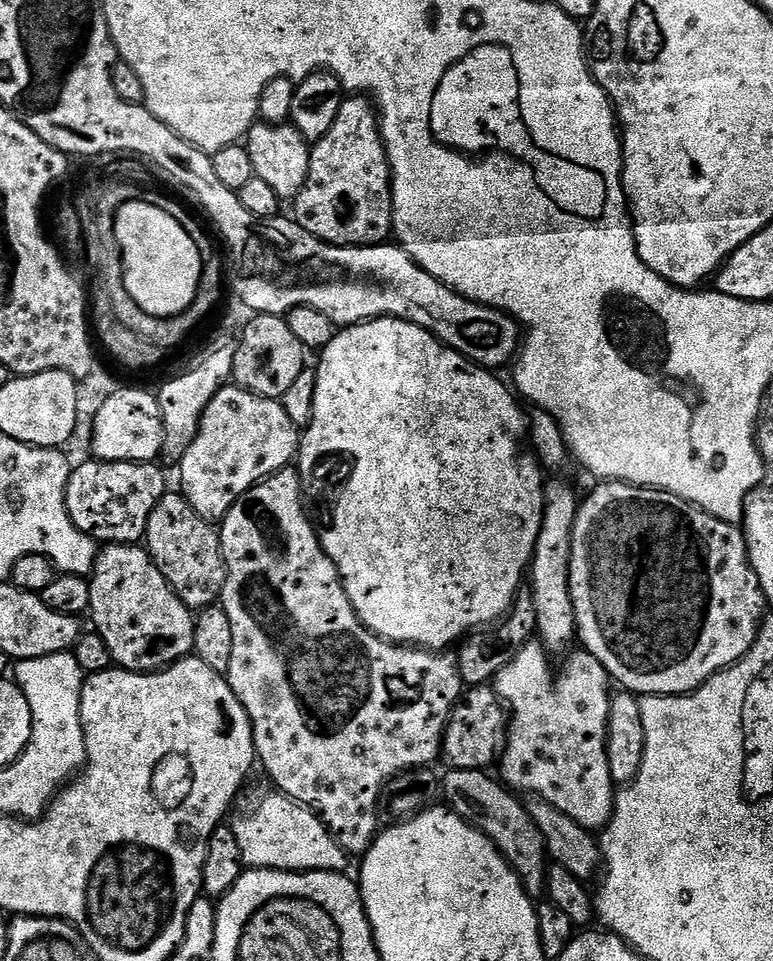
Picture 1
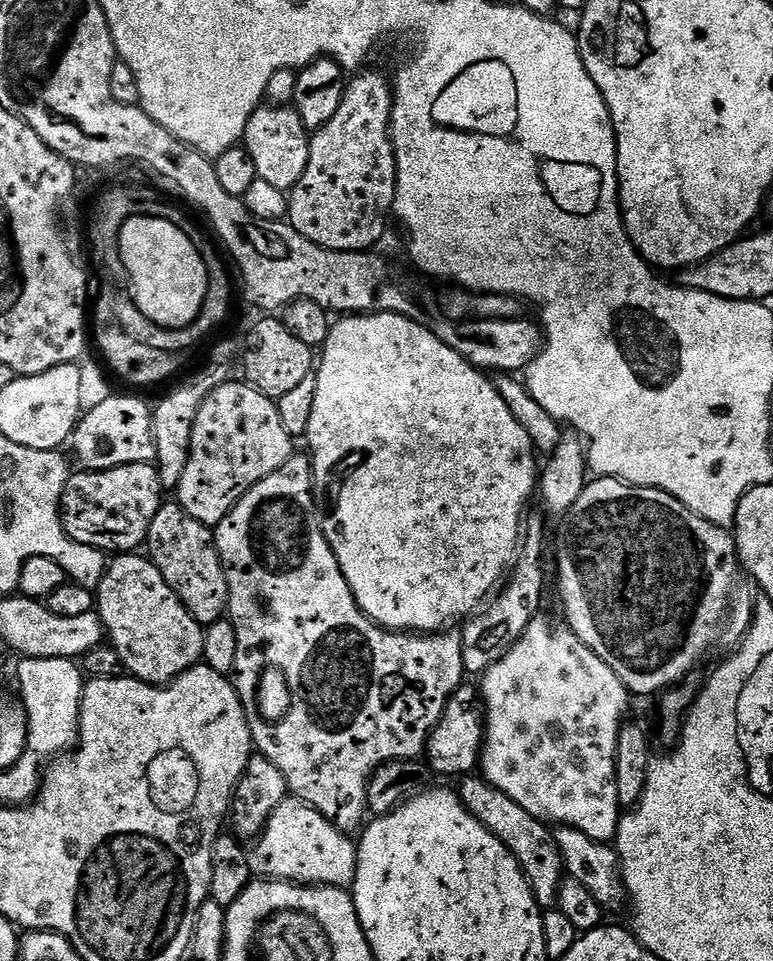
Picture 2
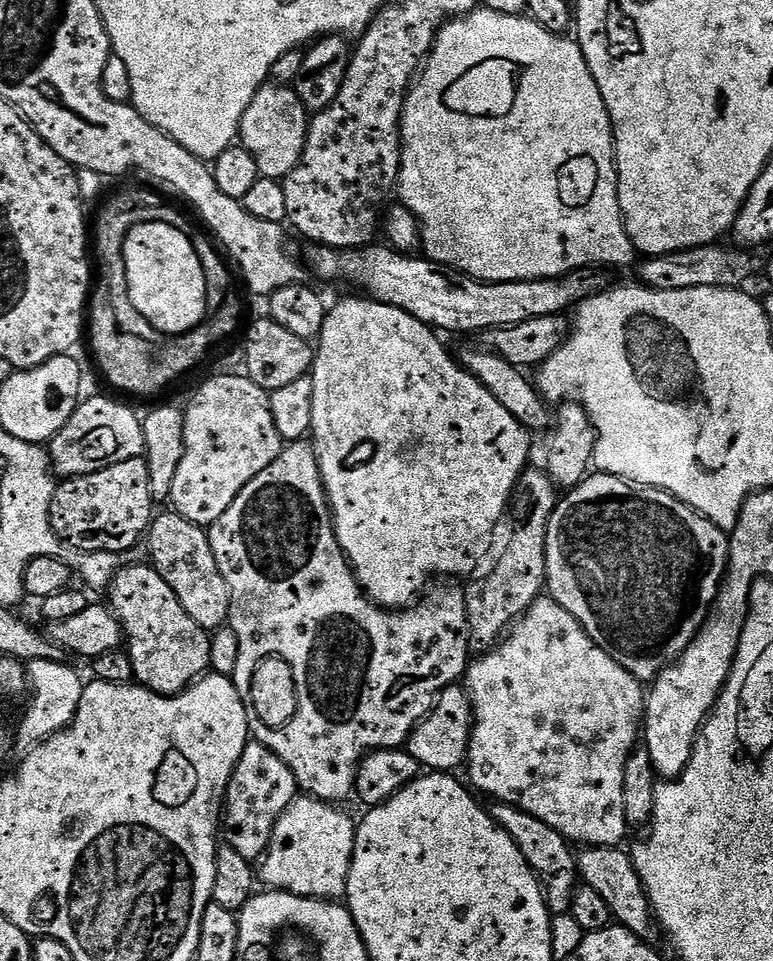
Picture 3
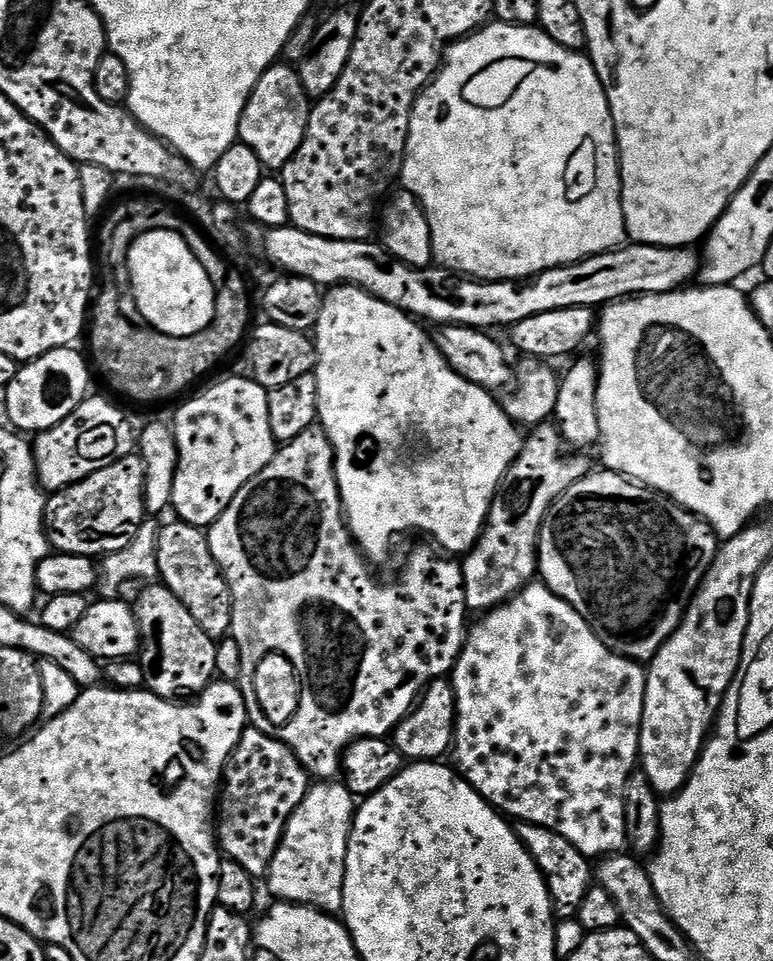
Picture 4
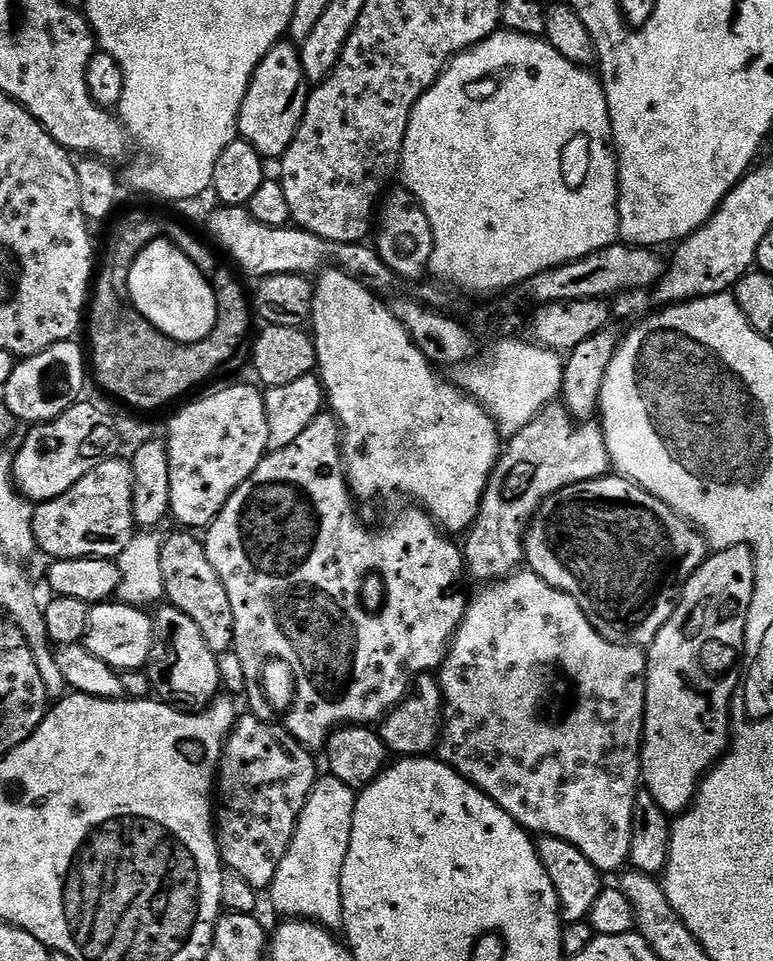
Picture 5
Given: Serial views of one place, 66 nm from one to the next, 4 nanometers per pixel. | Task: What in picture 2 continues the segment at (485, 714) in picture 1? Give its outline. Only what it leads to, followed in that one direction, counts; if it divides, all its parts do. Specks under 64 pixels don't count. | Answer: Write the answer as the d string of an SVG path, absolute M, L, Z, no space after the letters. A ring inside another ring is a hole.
M465 682L454 694L448 697L446 706L442 710L442 718L438 726L428 735L426 749L426 763L437 777L456 776L463 778L477 771L480 763L480 751L484 749L484 730L486 727L486 713L484 701L477 685Z

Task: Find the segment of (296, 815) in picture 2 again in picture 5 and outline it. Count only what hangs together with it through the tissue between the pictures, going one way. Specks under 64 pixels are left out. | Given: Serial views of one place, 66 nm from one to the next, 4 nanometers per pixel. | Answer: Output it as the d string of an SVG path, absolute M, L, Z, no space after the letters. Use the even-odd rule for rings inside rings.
M330 774L317 779L298 818L290 850L286 850L286 858L282 858L282 866L278 866L270 889L272 904L284 918L310 920L329 930L343 925L342 866L346 866L346 854L350 850L356 797L357 793L346 782L338 782Z

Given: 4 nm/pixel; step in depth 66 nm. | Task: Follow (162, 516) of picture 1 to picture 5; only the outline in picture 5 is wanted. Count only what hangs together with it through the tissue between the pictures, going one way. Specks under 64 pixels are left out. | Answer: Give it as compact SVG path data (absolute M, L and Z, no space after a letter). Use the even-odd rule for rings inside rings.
M176 530L171 534L165 535L164 545L162 546L162 578L164 579L164 595L167 603L171 607L182 610L182 614L186 614L186 618L190 618L198 625L198 630L202 630L202 638L206 638L206 646L210 646L210 650L214 653L230 652L234 648L234 609L230 607L230 597L226 594L226 586L222 586L222 578L218 578L218 570L214 570L214 566L210 566L210 558L206 558L206 550L204 549L203 539L199 535L193 534L188 530Z

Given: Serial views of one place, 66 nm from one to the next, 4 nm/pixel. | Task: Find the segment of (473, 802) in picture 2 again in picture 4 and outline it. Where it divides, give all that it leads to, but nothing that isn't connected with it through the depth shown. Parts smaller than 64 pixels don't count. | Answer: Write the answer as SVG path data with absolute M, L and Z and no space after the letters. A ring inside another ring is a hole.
M520 822L515 825L515 829L516 837L524 843L546 882L546 890L552 899L553 917L557 921L575 920L578 908L585 901L588 891L594 887L593 861L584 856L582 850L574 846L574 842L566 842L566 838L562 838L555 828Z

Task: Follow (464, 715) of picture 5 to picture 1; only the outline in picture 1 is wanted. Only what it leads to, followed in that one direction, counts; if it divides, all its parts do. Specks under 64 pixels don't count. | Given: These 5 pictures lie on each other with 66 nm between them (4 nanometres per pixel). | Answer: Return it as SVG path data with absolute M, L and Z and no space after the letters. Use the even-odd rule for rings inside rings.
M539 642L527 644L518 658L514 658L514 662L510 662L510 666L503 668L496 676L495 690L510 713L508 738L498 760L498 776L513 793L529 792L529 797L545 800L550 806L562 810L562 814L574 818L578 826L602 830L612 821L612 810L616 807L618 795L610 778L610 762L606 758L608 715L612 705L608 692L610 677L598 658L583 650L576 651L563 661L564 669L556 681L552 681L553 661Z

